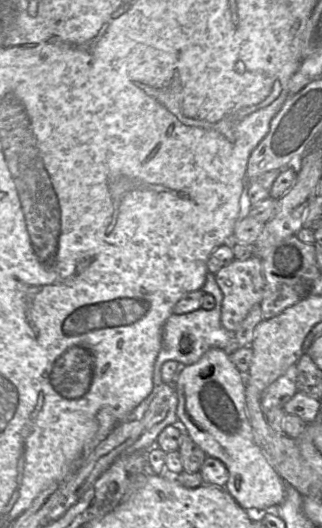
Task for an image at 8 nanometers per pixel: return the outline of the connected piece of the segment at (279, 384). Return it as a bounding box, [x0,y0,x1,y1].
[261,365,297,414]

